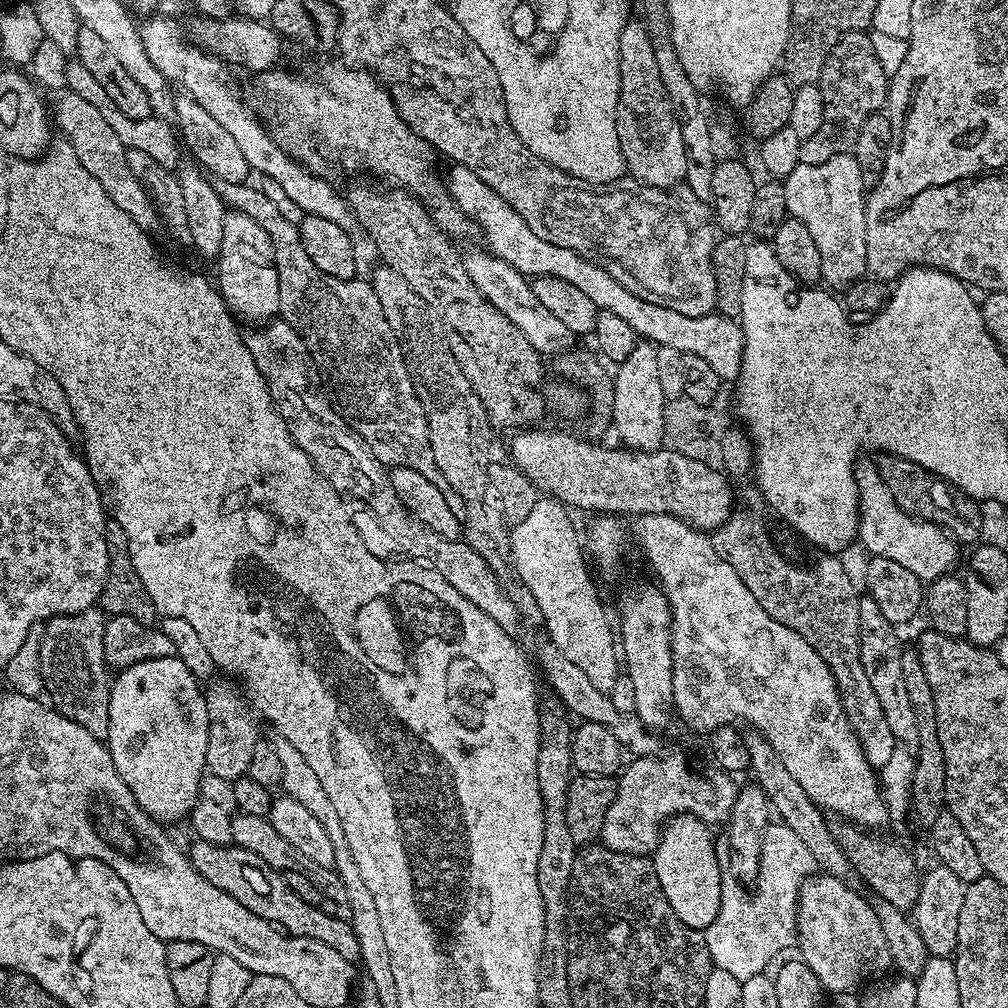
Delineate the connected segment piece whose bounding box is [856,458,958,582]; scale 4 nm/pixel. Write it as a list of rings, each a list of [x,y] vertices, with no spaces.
[[[857,459],[856,485],[860,491],[858,540],[859,543],[864,543],[869,557],[890,558],[890,562],[906,566],[906,570],[910,570],[910,574],[914,574],[922,582],[937,580],[939,576],[955,569],[952,567],[956,564],[956,541],[931,520],[903,512],[898,502],[894,502],[890,490],[886,490],[886,486],[880,481],[880,472],[871,459]]]

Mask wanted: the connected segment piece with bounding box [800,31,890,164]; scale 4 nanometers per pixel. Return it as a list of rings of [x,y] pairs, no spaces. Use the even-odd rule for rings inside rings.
[[[867,31],[851,32],[843,36],[830,50],[822,66],[818,81],[824,103],[822,126],[818,126],[818,131],[810,134],[810,138],[801,140],[800,163],[817,164],[827,162],[829,158],[843,152],[851,153],[866,118],[887,105],[889,79],[874,54]]]

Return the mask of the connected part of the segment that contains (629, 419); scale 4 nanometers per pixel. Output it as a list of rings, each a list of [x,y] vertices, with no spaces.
[[[637,342],[634,350],[630,352],[630,358],[622,362],[615,369],[616,384],[611,385],[613,392],[613,406],[610,424],[616,427],[616,436],[623,447],[633,452],[655,452],[657,448],[665,443],[666,433],[663,420],[663,410],[666,403],[662,394],[662,386],[658,375],[657,345],[647,342]]]

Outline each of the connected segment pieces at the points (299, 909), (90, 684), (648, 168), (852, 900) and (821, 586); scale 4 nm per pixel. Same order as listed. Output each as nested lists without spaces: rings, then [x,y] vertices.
[[[193,839],[192,849],[187,849],[186,855],[192,861],[194,870],[210,882],[210,886],[218,886],[234,902],[242,902],[246,910],[258,914],[258,918],[276,925],[290,936],[301,936],[302,938],[314,938],[314,942],[322,942],[322,946],[330,946],[330,950],[338,950],[342,958],[353,962],[359,961],[358,938],[354,934],[351,923],[340,916],[331,916],[323,912],[323,907],[306,902],[290,890],[290,886],[284,881],[283,875],[276,869],[266,866],[254,850],[246,850],[237,844],[215,844],[205,840]]]
[[[93,606],[69,616],[56,616],[43,625],[40,633],[40,665],[47,699],[70,722],[78,722],[82,730],[90,730],[102,741],[107,741],[110,730],[112,693],[110,669],[104,657],[105,623],[105,613]]]
[[[629,19],[622,30],[622,38],[618,38],[618,70],[620,96],[616,98],[616,125],[625,169],[639,184],[671,190],[686,174],[686,146],[682,142],[678,118],[674,118],[670,98],[658,74],[652,35],[639,19]]]
[[[813,874],[800,887],[796,911],[798,956],[814,970],[814,978],[818,978],[821,989],[828,994],[859,989],[865,982],[883,977],[887,973],[884,971],[893,967],[886,934],[882,934],[869,897],[859,896],[850,887],[847,881],[827,874]]]
[[[733,511],[723,526],[711,533],[711,537],[714,550],[718,550],[718,558],[726,558],[726,562],[734,566],[738,578],[742,578],[750,594],[758,598],[758,606],[762,606],[774,622],[782,622],[782,626],[802,634],[802,638],[818,650],[838,686],[840,701],[866,758],[877,770],[886,766],[898,745],[894,734],[890,734],[886,714],[882,714],[878,694],[874,694],[874,686],[870,686],[866,670],[862,670],[858,618],[861,593],[856,592],[852,585],[841,557],[836,554],[821,555],[821,560],[813,568],[791,564],[776,549],[763,518],[756,512]]]

